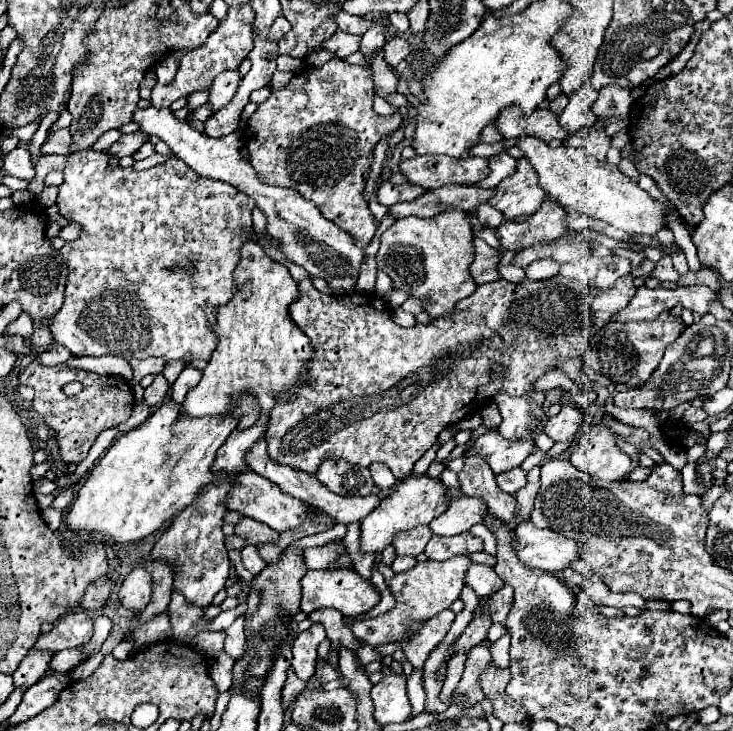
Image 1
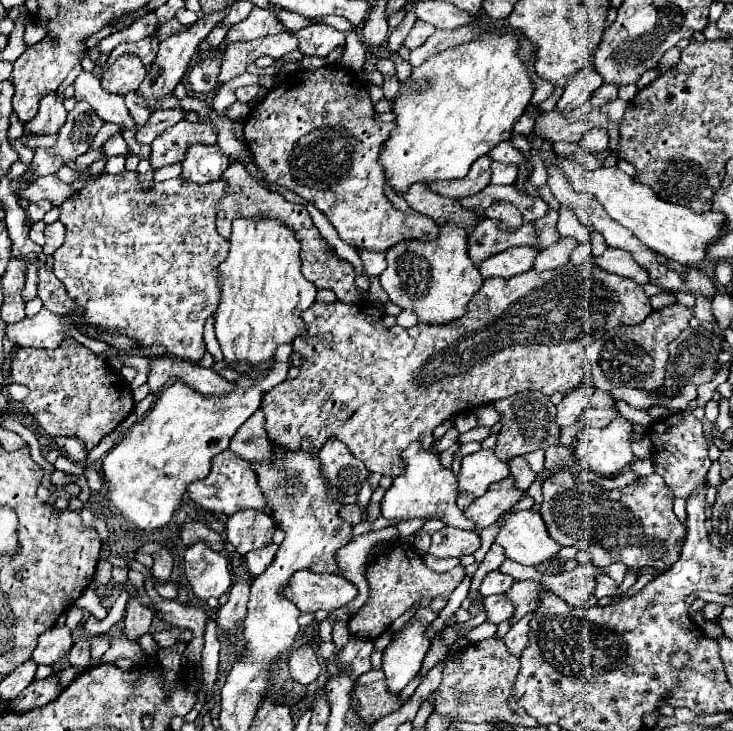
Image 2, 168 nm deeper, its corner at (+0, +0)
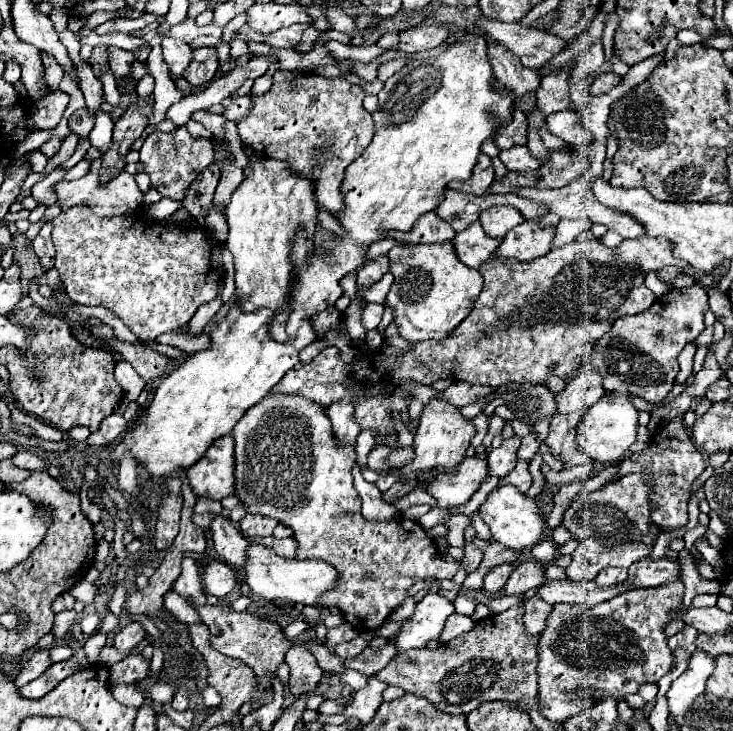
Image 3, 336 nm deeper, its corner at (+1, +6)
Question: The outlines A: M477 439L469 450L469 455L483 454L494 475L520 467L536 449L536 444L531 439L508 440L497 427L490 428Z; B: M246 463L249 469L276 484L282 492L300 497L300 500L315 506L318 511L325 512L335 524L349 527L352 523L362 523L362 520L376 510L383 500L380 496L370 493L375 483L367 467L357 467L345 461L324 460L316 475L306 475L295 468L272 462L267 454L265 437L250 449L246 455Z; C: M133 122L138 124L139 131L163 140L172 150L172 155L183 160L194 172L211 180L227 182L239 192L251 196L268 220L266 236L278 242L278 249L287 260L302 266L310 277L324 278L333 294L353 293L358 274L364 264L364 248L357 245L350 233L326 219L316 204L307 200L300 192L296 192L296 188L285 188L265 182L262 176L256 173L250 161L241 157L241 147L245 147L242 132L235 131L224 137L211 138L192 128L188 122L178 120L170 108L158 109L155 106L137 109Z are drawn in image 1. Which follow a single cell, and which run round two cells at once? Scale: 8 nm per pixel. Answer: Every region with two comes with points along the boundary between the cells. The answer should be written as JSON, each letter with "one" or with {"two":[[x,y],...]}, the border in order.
{"A":"one","B":{"two":[[315,475],[323,485],[338,494],[345,496],[364,496],[370,494]]},"C":"one"}

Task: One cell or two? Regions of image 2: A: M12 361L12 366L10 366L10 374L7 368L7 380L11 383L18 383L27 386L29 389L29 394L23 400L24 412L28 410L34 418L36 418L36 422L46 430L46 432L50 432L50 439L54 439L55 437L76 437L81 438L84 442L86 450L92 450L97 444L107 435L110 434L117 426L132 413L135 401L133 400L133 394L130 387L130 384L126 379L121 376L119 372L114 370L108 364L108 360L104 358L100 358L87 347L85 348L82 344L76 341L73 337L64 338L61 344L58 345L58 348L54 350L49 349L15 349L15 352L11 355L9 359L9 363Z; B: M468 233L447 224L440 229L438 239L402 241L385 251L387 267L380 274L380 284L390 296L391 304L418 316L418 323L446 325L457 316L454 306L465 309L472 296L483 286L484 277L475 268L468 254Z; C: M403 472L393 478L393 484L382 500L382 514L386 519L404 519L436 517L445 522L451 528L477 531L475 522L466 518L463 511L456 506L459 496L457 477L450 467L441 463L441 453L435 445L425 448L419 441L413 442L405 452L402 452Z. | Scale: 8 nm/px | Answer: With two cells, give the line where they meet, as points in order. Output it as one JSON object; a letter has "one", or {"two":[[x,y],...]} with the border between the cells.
{"A":"one","B":"one","C":"one"}

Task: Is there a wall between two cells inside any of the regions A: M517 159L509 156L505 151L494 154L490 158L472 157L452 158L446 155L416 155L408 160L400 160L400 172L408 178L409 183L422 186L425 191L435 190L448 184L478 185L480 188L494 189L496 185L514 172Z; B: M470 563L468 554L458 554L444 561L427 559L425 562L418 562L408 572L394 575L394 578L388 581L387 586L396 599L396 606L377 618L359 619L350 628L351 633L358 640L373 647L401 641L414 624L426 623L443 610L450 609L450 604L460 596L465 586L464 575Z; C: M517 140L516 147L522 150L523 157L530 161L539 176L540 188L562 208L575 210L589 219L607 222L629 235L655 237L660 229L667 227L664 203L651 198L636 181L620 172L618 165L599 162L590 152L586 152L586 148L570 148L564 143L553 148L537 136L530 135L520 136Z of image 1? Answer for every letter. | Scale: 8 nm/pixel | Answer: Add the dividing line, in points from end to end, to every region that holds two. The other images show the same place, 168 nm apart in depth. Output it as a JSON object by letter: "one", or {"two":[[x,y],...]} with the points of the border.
{"A":{"two":[[489,158],[489,171],[477,184]]},"B":"one","C":"one"}

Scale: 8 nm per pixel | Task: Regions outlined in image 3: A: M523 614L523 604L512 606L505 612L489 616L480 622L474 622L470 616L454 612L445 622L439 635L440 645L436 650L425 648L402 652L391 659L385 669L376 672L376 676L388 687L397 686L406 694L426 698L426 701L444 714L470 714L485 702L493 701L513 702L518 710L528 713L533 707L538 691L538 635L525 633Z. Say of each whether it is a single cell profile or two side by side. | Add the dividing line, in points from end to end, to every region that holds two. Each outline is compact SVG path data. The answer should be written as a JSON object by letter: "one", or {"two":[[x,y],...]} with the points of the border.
{"A":{"two":[[476,622],[469,631],[464,631],[445,643],[440,643]]}}

